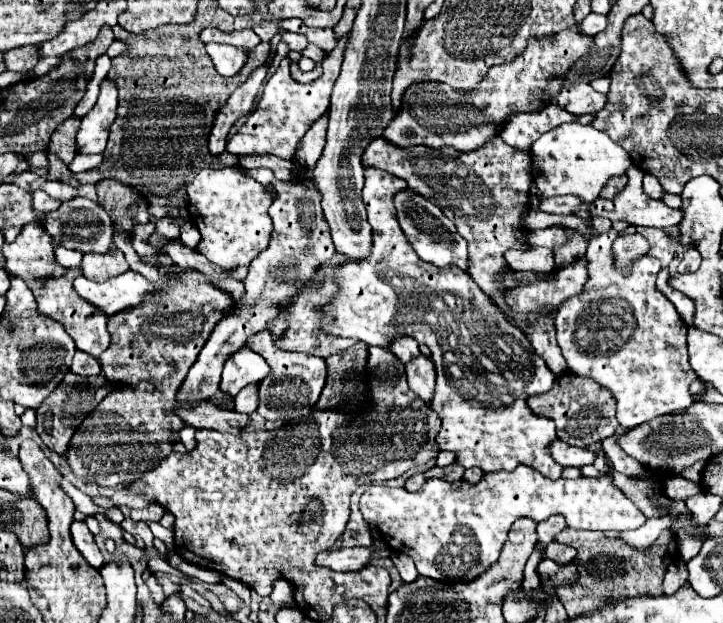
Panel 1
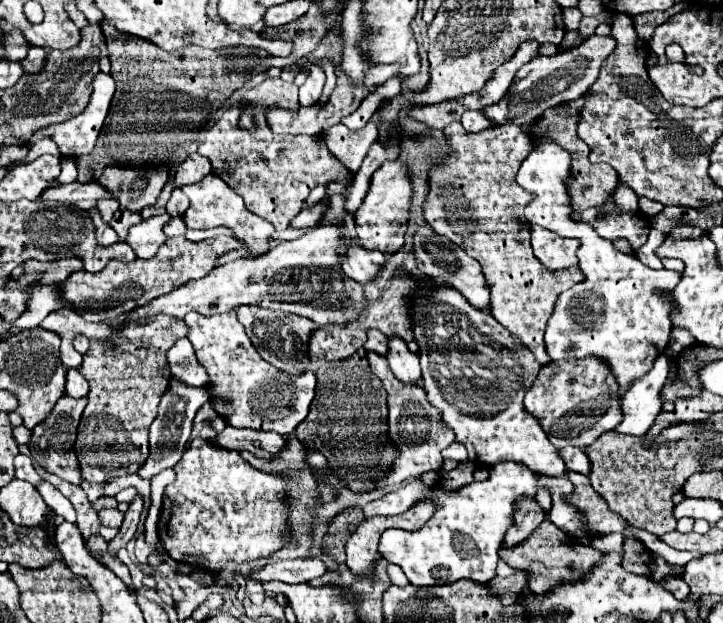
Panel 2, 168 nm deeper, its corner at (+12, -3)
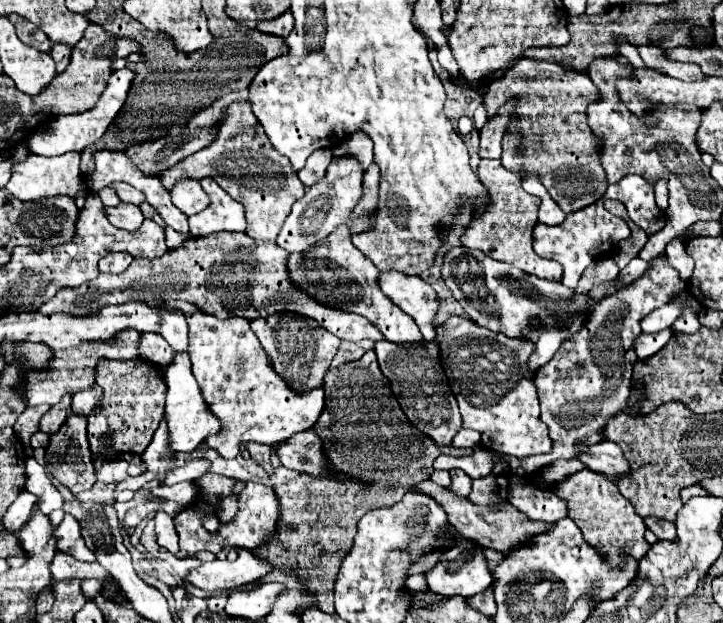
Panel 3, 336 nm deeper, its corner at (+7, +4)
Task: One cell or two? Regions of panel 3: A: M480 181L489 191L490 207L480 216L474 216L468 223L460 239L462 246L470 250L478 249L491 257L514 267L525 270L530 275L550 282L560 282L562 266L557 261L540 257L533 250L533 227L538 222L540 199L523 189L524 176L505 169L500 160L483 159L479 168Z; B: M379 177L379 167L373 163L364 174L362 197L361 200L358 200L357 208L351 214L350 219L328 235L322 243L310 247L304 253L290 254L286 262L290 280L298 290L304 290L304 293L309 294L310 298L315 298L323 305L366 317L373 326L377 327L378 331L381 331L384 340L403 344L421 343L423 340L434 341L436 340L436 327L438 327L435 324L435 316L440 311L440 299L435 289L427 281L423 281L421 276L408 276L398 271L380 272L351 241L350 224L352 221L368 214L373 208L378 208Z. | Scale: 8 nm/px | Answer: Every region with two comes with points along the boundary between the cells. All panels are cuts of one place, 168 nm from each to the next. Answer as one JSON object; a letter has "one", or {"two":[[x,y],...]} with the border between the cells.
{"A":"one","B":{"two":[[380,272],[377,278],[377,285],[412,319],[424,339]]}}

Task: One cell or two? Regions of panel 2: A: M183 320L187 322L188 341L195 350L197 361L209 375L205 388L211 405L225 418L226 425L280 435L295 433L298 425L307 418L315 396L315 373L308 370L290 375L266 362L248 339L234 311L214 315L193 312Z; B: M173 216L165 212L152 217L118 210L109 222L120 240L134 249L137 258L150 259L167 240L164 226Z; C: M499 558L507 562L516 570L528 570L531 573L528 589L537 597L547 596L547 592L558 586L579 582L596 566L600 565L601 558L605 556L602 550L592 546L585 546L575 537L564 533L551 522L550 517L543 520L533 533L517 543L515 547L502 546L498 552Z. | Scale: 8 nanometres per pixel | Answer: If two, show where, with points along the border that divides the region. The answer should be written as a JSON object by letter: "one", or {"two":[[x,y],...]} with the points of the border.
{"A":"one","B":{"two":[[144,216],[128,229],[124,239]]},"C":"one"}

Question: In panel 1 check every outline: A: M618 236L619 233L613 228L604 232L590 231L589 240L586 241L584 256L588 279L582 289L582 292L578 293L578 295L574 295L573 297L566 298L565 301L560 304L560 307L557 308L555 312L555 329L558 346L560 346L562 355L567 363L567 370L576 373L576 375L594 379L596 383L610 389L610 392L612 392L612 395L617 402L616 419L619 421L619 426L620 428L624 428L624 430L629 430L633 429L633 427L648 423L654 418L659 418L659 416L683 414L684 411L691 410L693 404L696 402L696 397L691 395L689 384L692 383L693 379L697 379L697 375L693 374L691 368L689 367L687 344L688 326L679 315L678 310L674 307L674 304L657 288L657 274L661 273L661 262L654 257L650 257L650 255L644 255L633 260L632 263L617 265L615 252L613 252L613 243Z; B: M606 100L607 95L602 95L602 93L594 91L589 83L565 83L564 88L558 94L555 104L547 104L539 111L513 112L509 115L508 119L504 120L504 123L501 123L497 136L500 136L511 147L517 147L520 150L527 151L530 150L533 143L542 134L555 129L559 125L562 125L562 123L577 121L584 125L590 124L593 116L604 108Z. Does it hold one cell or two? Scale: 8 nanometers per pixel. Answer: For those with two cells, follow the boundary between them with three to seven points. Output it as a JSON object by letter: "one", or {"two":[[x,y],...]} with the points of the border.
{"A":"one","B":{"two":[[556,102],[561,108],[576,116],[592,116]]}}

